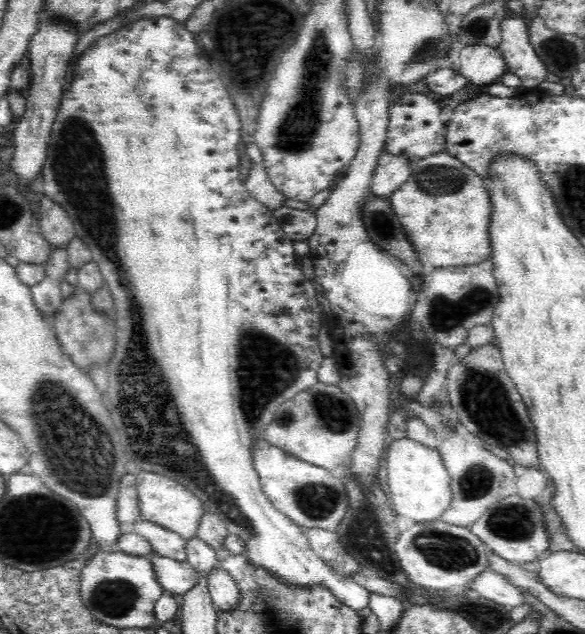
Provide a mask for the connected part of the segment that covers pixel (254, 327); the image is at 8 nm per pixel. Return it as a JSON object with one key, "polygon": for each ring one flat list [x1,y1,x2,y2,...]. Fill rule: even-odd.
{"polygon":[[161,16,160,18,144,18,144,20,138,20,138,22,132,22,128,26,124,26,122,30,116,30,100,40,96,40,92,46,88,46,82,52,82,56,76,60,76,66,74,66,74,72,72,72,72,82,70,82,70,88,63,90,62,104,60,104,57,116,51,128,49,150,46,151,46,158,44,168,41,170,42,173,42,189,43,193,49,198,54,200,58,206,62,207,66,214,70,215,70,220,74,223,76,236,86,243,86,246,90,247,93,260,98,263,100,273,102,273,104,282,110,289,110,295,114,299,114,320,115,320,115,346,114,352,111,353,110,361,107,362,107,374,109,376,109,384,107,386,105,403,107,410,110,413,111,419,118,429,119,442,123,446,122,450,126,455,127,459,134,460,139,463,139,467,142,471,153,472,159,475,164,475,169,479,175,480,176,483,182,484,186,489,190,490,192,494,196,495,202,504,206,507,206,512,212,513,222,521,229,534,234,534,240,537,244,543,246,543,246,550,244,556,251,558,251,562,254,565,262,566,262,569,271,570,278,577,282,577,284,581,290,581,291,584,298,584,300,586,314,586,314,584,325,584,327,588,333,590,336,594,338,601,342,604,353,608,354,610,362,610,371,603,372,597,370,591,364,586,358,584,353,578,338,573,335,568,331,568,324,560,321,560,310,548,309,541,306,536,302,533,302,528,291,523,291,520,286,518,286,515,282,512,275,510,274,506,271,506,270,502,267,502,266,496,262,492,262,485,259,482,258,471,254,468,254,463,251,462,251,444,256,437,262,437,262,433,266,430,271,420,274,420,274,415,278,406,286,400,290,400,293,396,296,396,299,392,305,391,307,388,316,384,319,380,317,377,317,370,320,368,320,364,325,359,320,348,318,348,318,330,320,330,320,314,323,311,318,306,318,300,316,300,316,283,314,281,308,282,306,276,302,273,300,268,297,268,294,264,295,261,295,250,293,249,292,241,288,238,288,235,281,230,280,224,276,220,276,217,272,214,272,211,266,207,266,205,258,202,254,199,248,190,239,180,240,176,240,158,243,154,242,142,241,142,241,119,230,99,230,93,228,88,223,84,223,78,218,73,218,69,211,60,208,60,206,56,200,56,201,50,196,42,194,33,186,29,186,25,183,22,177,21,174,18]]}

